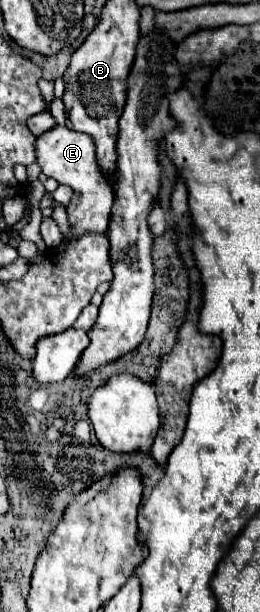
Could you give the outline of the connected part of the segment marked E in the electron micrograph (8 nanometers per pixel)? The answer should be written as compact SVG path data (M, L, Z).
M56 126L44 132L44 136L38 136L36 156L46 176L58 180L60 184L68 184L74 188L74 196L66 212L76 232L106 232L114 196L112 196L112 186L110 186L108 176L104 176L102 168L96 162L96 146L94 146L92 136L84 132L76 132L76 130L72 132L66 126Z

